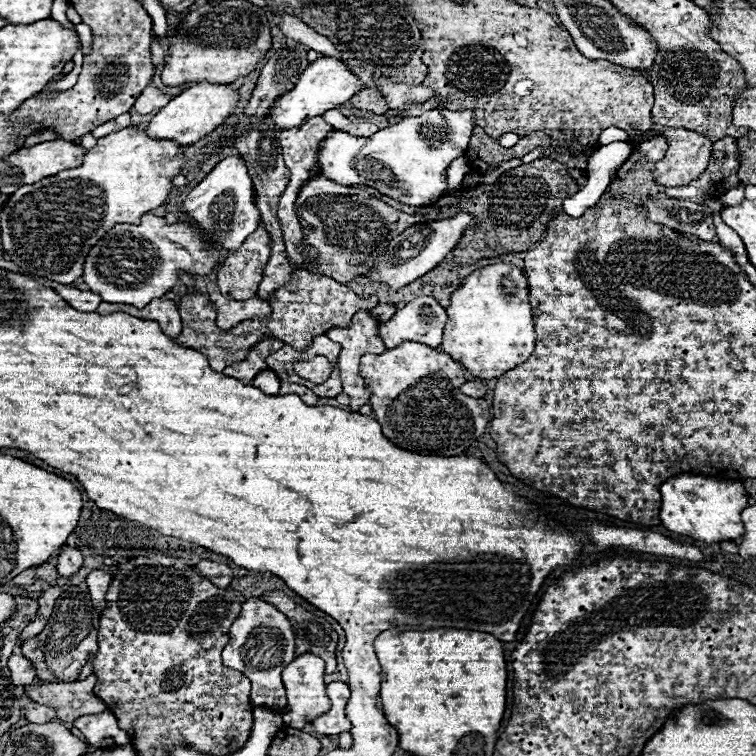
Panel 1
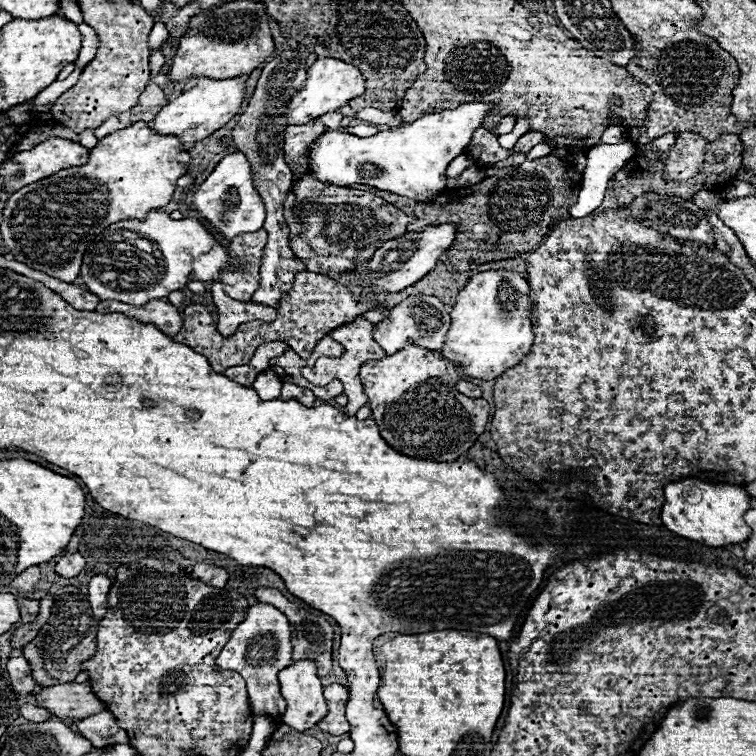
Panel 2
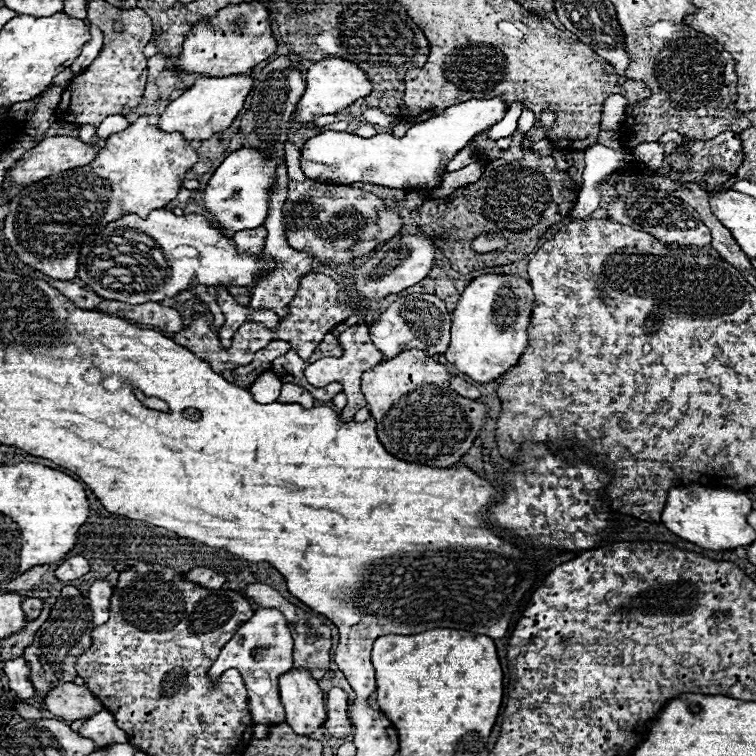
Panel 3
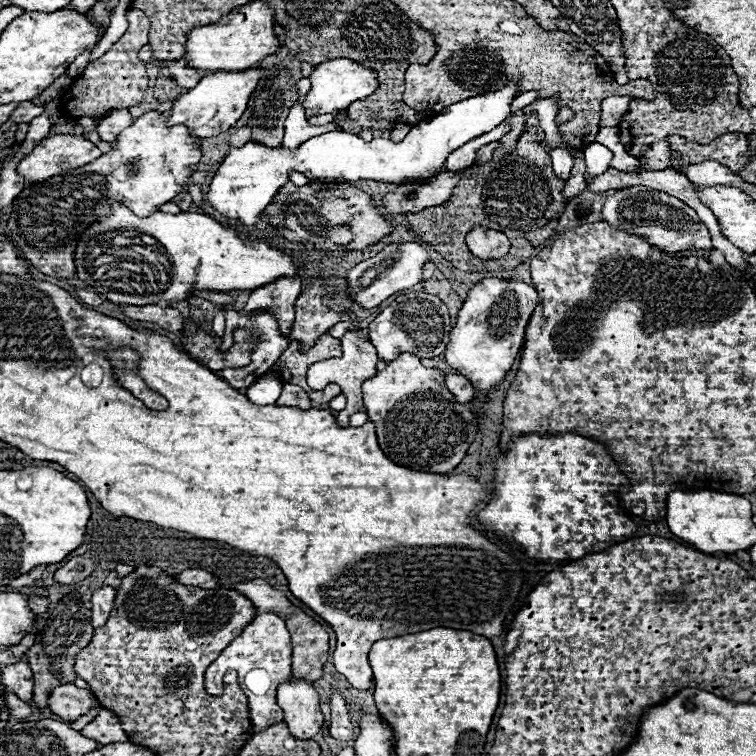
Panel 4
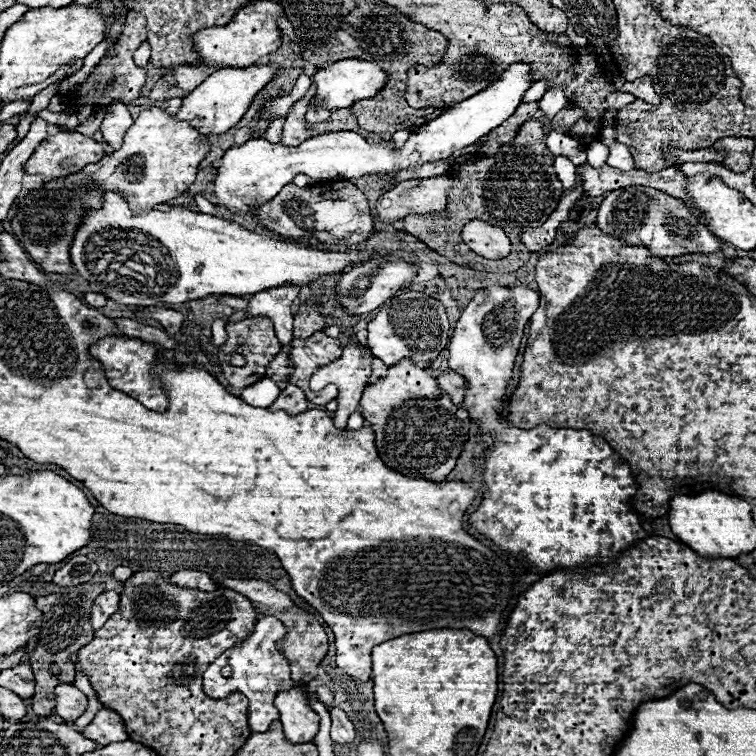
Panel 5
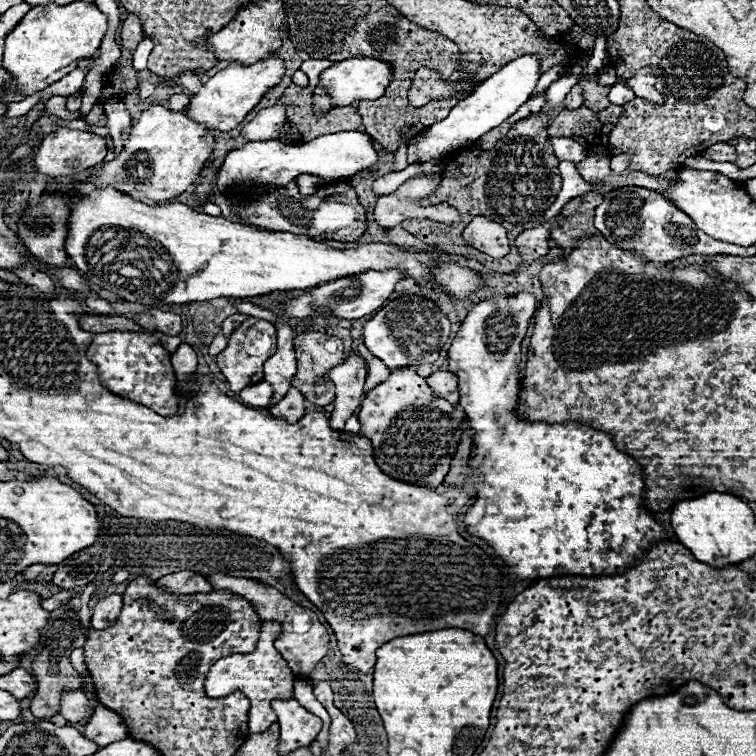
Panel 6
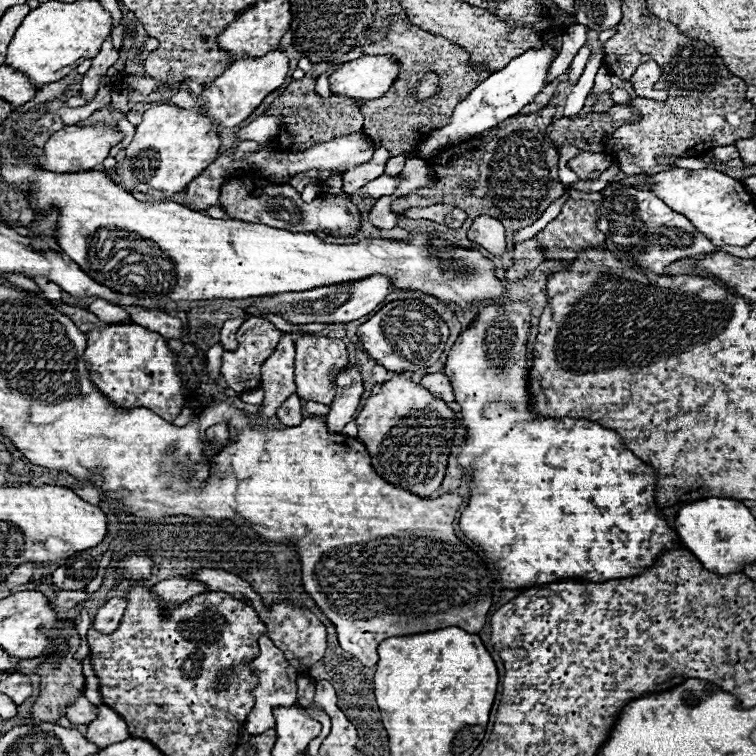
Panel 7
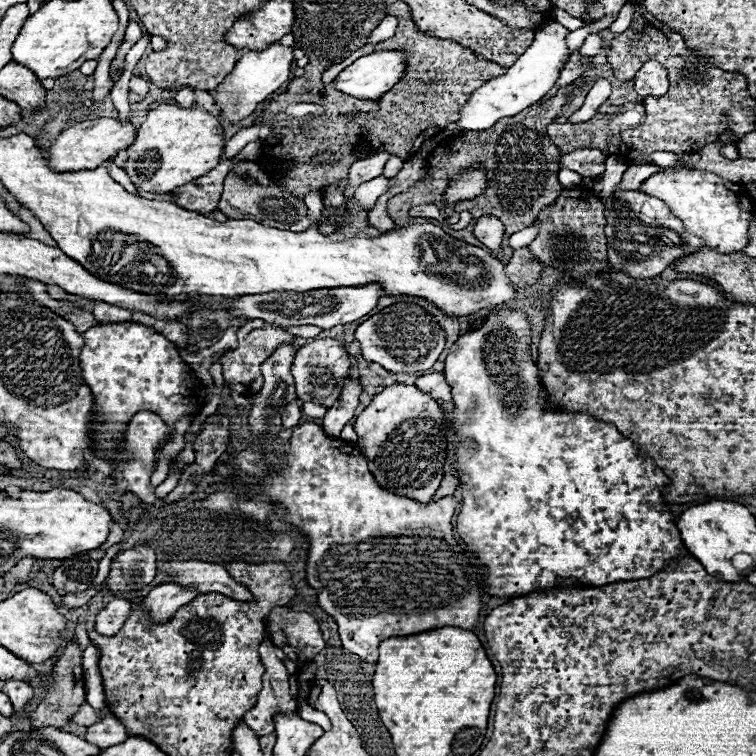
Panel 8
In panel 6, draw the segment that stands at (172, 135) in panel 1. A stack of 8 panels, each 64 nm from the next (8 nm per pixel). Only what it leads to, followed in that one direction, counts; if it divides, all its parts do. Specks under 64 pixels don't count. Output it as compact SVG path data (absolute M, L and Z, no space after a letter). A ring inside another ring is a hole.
M266 58L256 64L244 66L240 62L232 62L228 68L216 72L202 88L190 98L190 104L186 108L188 118L194 122L206 126L208 130L228 132L236 128L244 116L260 102L260 98L280 82L284 76L284 62L280 58Z

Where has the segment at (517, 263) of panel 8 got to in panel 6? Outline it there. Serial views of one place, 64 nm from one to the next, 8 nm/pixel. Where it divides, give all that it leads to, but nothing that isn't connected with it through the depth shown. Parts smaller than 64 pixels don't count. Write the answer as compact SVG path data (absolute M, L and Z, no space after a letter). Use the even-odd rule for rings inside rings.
M556 214L554 218L550 218L548 222L544 222L542 226L524 230L518 238L516 238L516 246L522 254L522 268L530 266L530 262L534 262L536 258L542 258L548 254L548 250L552 248L552 240L550 240L550 228L552 224L560 220L560 214Z

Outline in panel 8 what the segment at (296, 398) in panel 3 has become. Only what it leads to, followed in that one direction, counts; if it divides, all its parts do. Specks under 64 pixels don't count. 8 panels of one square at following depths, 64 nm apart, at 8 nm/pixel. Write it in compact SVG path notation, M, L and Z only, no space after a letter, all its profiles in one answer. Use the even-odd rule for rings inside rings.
M296 400L290 402L290 404L282 410L282 424L284 424L286 428L298 426L298 424L300 424L300 418L302 418L302 410L300 410L300 406L296 404Z

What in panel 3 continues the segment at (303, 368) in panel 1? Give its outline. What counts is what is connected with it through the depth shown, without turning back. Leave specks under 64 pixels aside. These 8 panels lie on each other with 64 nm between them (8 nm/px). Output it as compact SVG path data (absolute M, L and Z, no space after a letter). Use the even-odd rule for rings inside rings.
M354 324L354 326L346 328L346 330L342 330L342 332L338 334L338 342L340 342L340 346L344 348L344 356L334 358L334 360L321 358L309 364L304 370L306 380L308 380L312 386L316 386L316 388L326 386L328 382L340 382L340 384L344 386L344 394L348 396L348 404L346 404L346 408L342 408L342 412L340 412L340 416L342 416L344 422L350 422L350 420L354 418L354 414L356 414L360 408L366 406L366 398L364 398L364 394L360 392L360 376L362 376L362 372L368 370L368 368L372 368L372 366L376 366L376 364L384 358L384 354L372 344L368 330L370 330L368 324Z

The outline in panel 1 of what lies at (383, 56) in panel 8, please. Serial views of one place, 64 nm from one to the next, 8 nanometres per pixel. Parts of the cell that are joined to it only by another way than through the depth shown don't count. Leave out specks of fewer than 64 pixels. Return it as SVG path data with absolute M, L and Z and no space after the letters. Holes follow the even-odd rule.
M318 58L314 60L306 72L300 76L300 80L296 82L296 86L282 94L282 98L278 98L274 102L274 106L270 108L270 118L274 122L274 126L278 126L280 130L290 130L294 126L300 126L304 122L308 122L314 116L324 114L326 110L338 108L340 104L348 102L358 90L362 88L362 82L356 74L352 74L340 60L336 58Z

